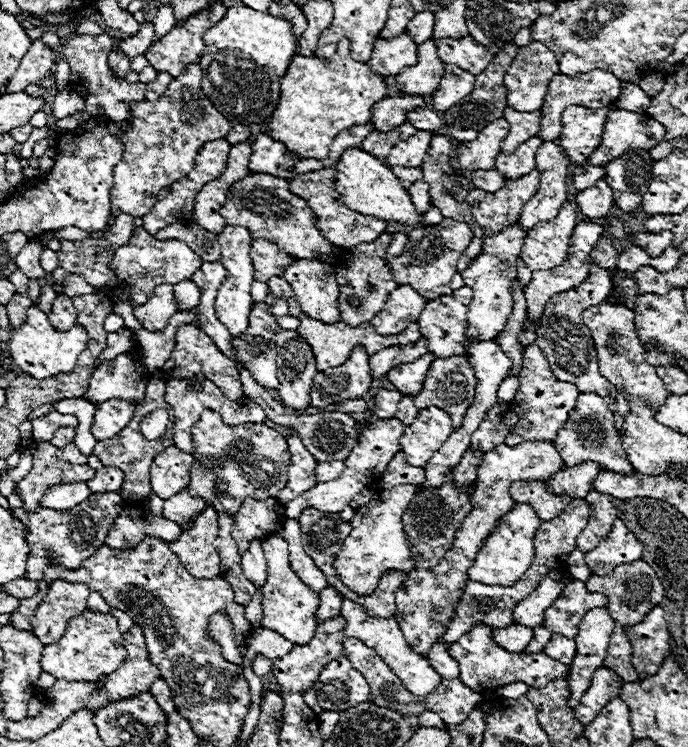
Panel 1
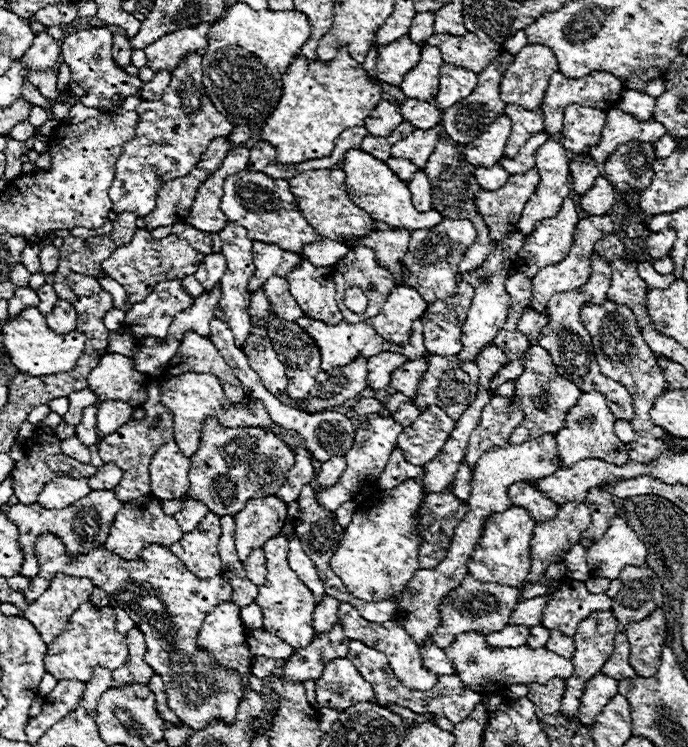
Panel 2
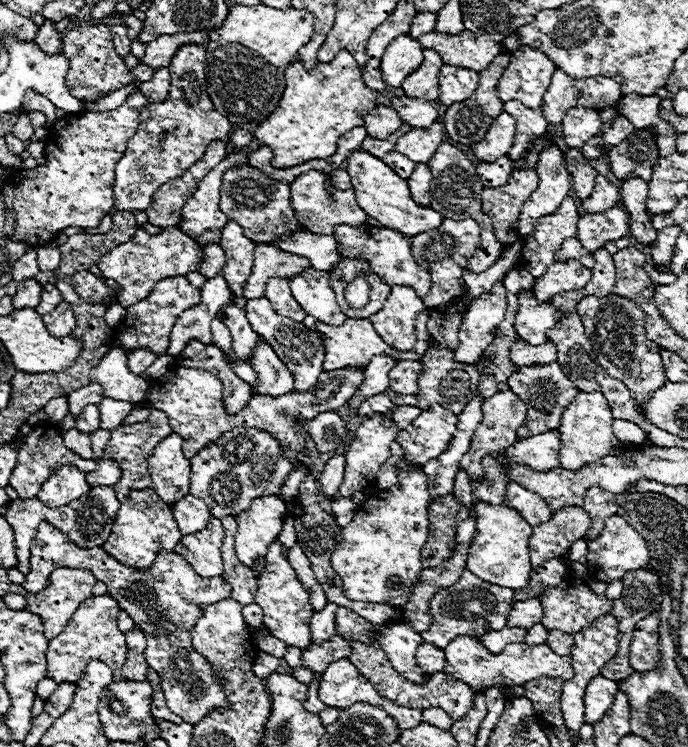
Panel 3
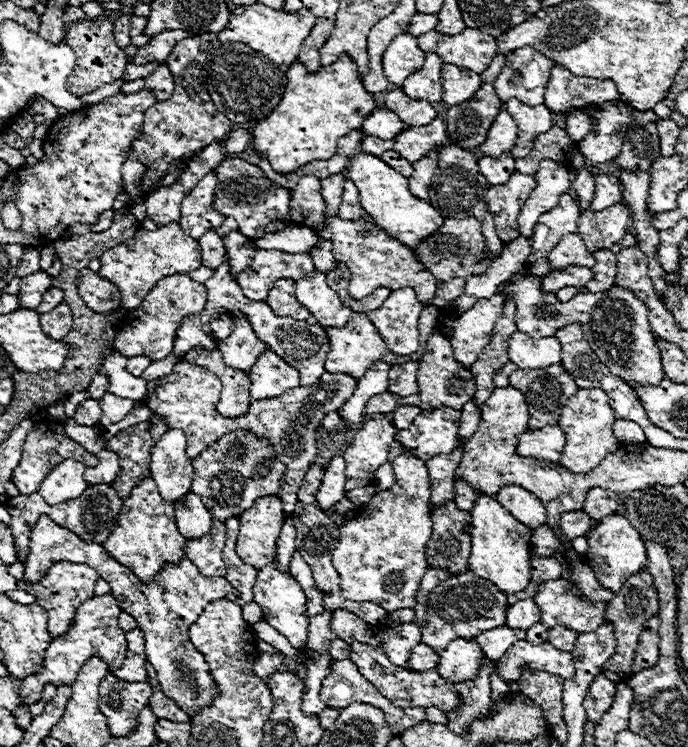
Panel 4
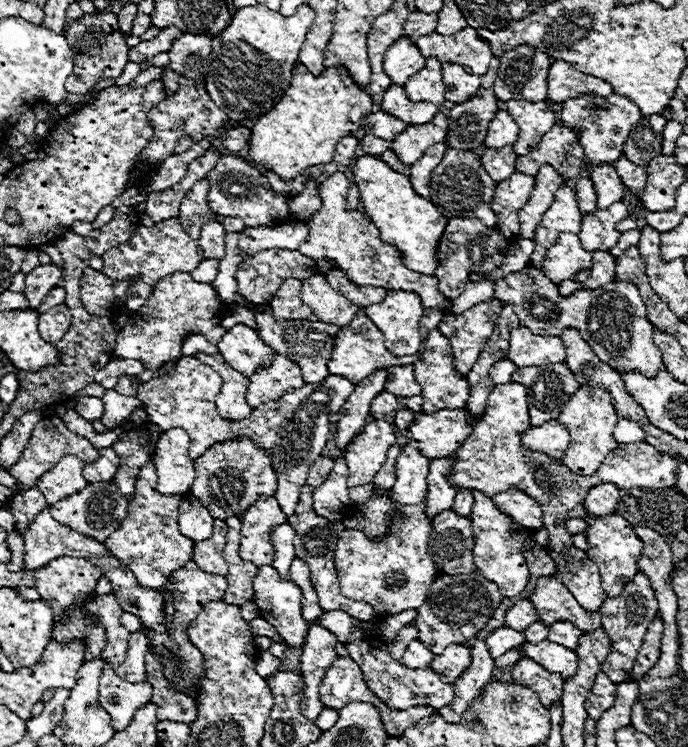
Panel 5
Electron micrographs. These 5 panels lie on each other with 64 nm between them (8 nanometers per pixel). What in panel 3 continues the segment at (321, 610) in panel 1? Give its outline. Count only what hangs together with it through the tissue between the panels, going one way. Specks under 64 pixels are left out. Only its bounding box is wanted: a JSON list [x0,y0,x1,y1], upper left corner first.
[310,604,336,644]

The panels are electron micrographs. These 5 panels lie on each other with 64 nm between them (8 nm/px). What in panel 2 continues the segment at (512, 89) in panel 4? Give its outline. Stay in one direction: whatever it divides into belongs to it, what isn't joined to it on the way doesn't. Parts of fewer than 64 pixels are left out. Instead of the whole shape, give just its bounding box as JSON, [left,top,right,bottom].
[500,44,558,110]

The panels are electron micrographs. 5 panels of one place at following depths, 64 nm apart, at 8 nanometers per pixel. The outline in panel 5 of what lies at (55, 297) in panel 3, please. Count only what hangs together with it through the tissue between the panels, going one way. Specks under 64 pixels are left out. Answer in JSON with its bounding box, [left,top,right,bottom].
[36,288,66,314]

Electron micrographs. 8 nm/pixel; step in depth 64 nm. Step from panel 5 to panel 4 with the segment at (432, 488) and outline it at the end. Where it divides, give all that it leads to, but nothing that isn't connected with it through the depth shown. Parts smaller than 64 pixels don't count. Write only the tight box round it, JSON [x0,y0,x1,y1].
[426,448,462,506]

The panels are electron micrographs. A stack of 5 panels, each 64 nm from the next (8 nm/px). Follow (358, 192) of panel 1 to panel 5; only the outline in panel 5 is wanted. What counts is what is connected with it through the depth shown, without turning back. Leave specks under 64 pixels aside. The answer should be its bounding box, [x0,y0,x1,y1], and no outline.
[352,156,446,276]

